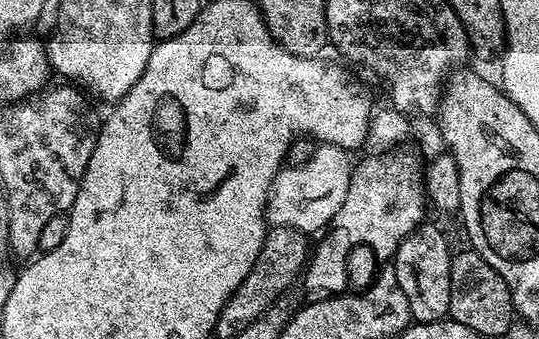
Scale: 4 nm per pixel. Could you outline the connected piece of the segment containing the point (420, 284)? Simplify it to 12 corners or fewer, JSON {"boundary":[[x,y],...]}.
{"boundary":[[419,224],[393,256],[417,323],[448,318],[451,256]]}

